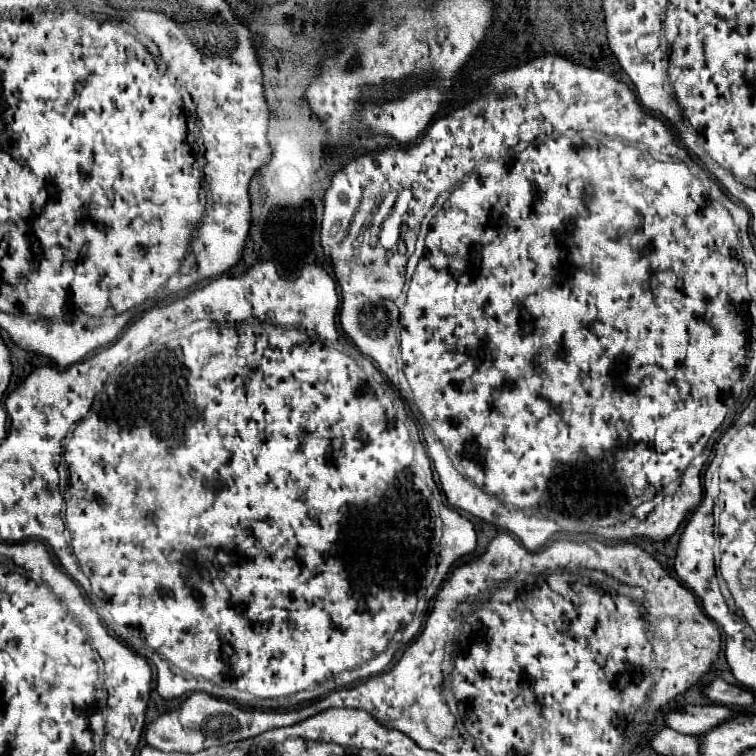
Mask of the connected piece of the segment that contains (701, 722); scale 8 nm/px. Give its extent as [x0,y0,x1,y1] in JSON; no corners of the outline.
[664,705,736,735]

